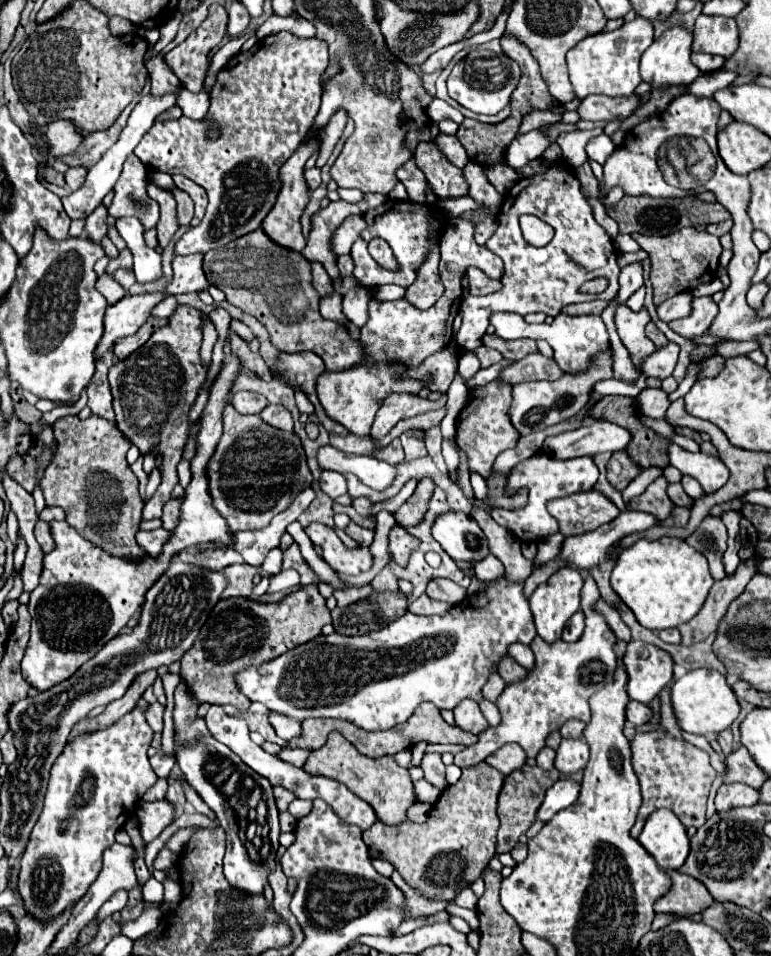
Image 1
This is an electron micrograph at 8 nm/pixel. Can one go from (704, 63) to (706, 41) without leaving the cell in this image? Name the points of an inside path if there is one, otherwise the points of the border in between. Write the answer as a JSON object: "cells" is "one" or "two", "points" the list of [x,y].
{"cells":"two","points":[[692,53],[714,54],[724,56],[726,59]]}

